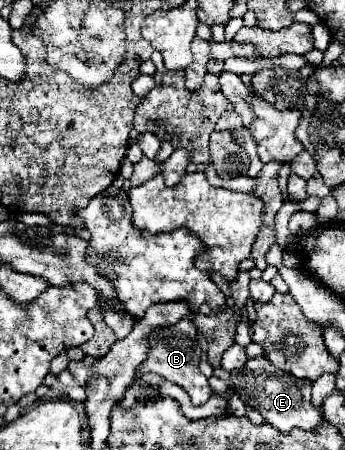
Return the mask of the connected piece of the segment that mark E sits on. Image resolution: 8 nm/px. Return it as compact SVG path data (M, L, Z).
M263 358L257 364L253 364L253 368L249 368L249 364L245 364L243 372L231 374L229 384L235 386L235 390L239 392L243 402L257 408L259 414L265 418L265 422L271 424L273 428L277 428L283 434L289 432L291 428L317 430L325 420L323 410L315 408L311 404L311 382L299 380L293 374L279 372L271 362L267 362Z

